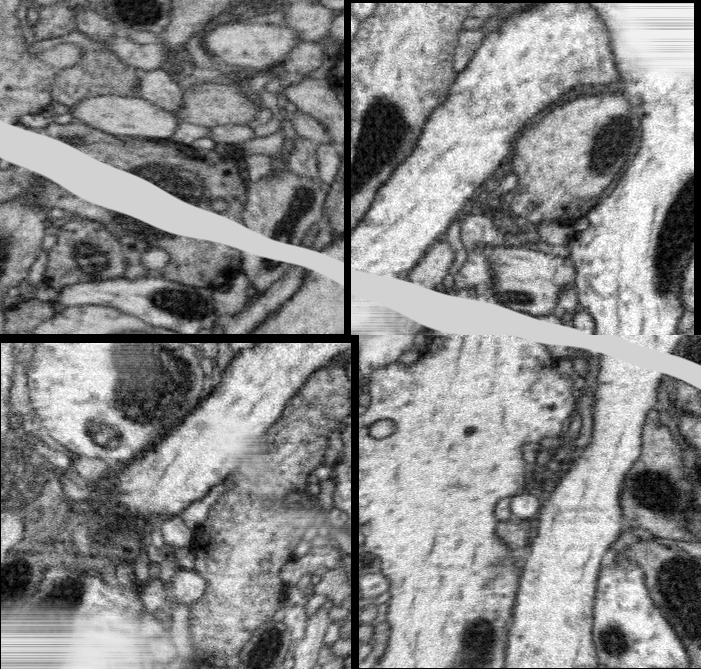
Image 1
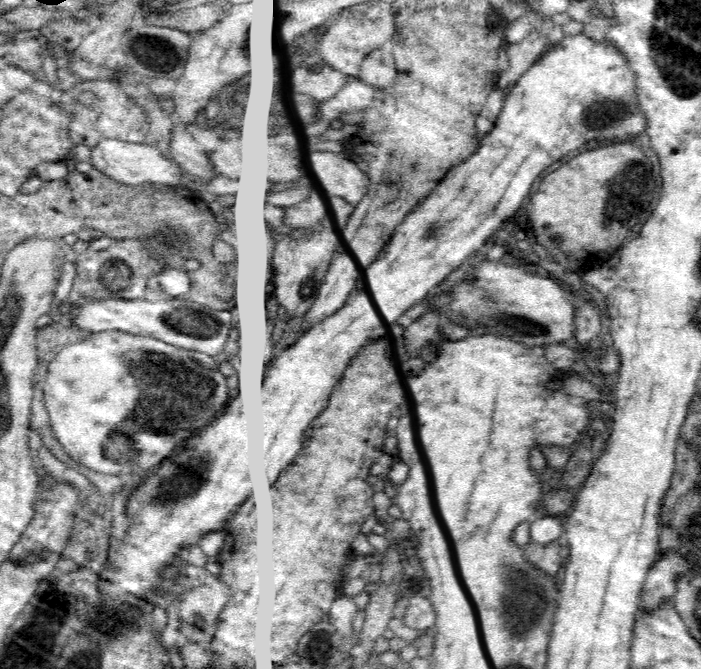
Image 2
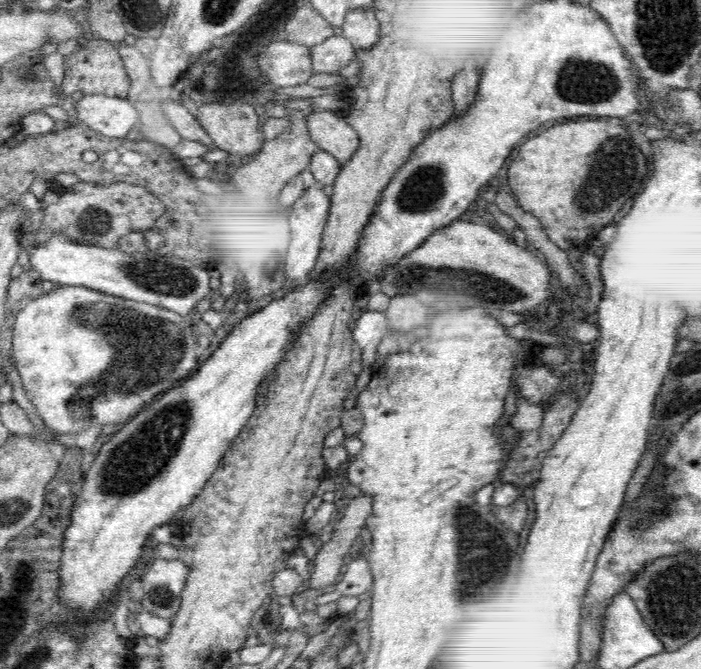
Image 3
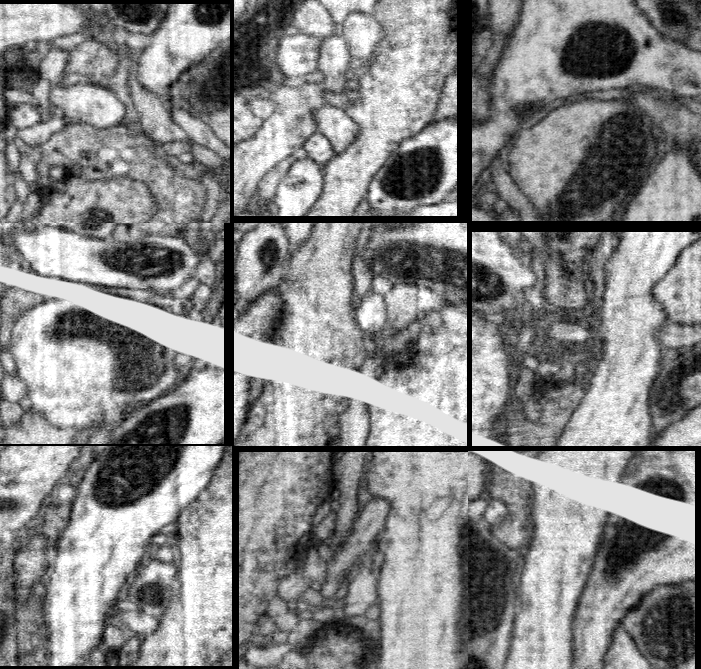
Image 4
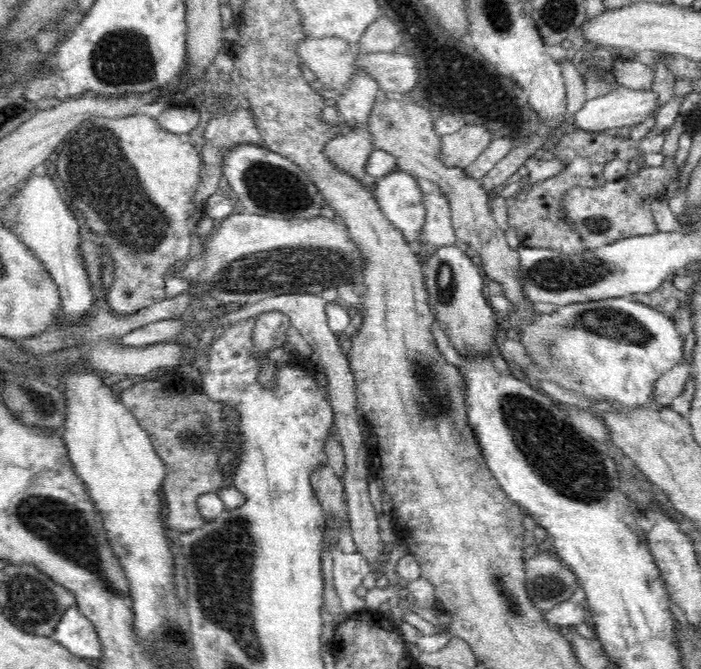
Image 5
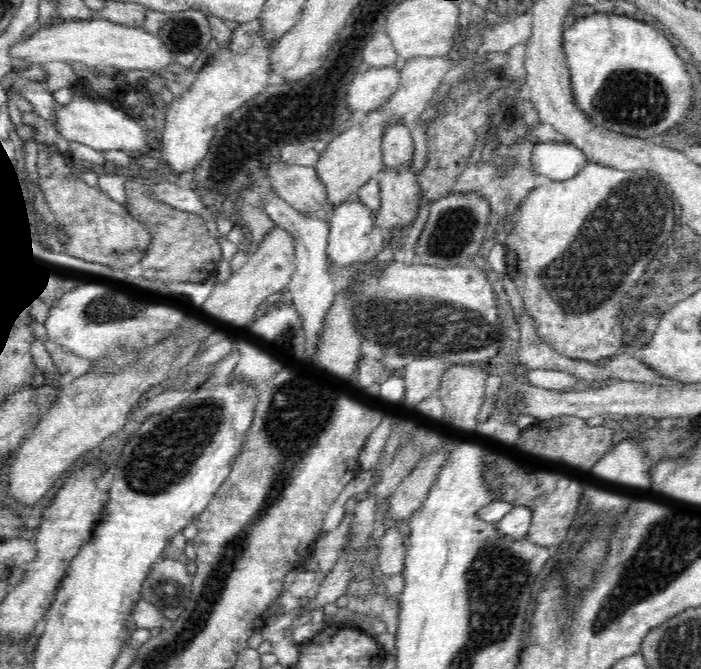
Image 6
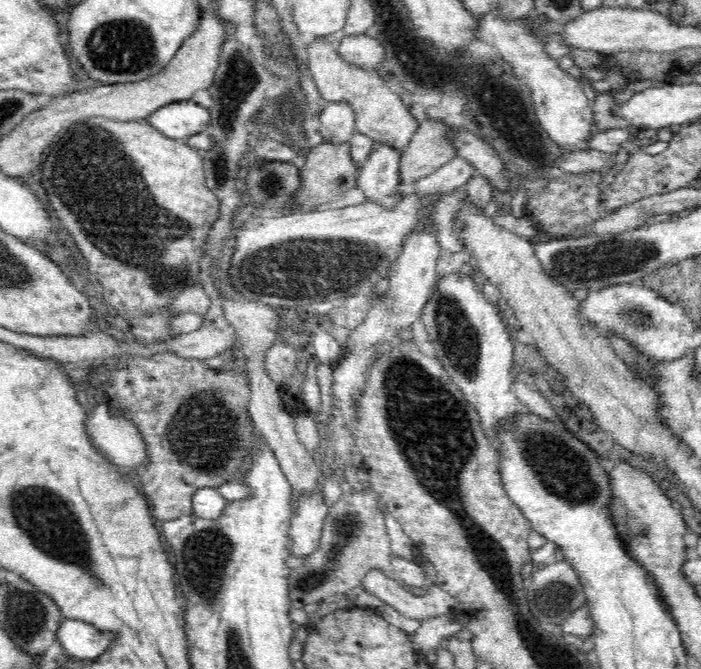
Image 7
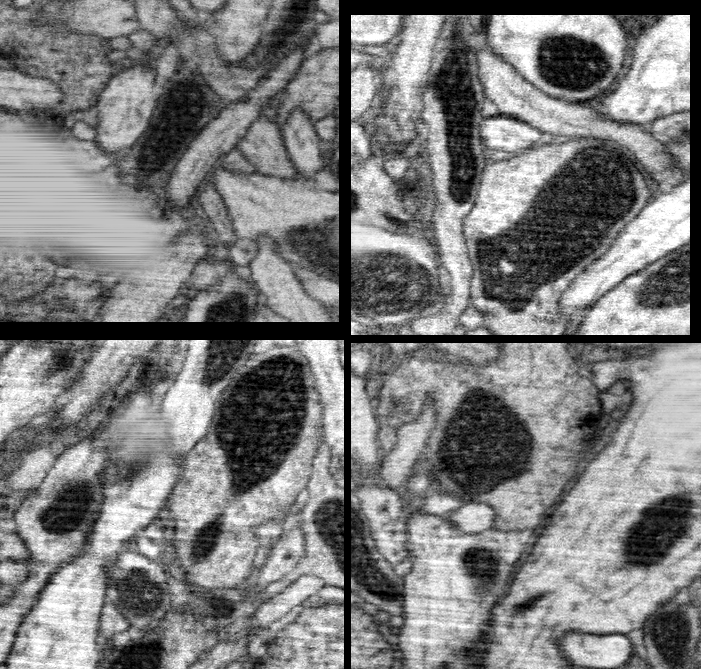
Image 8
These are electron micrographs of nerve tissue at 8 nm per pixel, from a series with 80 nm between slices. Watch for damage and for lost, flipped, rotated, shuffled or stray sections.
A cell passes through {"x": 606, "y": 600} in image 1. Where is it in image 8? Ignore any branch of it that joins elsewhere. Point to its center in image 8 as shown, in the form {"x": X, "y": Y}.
{"x": 612, "y": 652}

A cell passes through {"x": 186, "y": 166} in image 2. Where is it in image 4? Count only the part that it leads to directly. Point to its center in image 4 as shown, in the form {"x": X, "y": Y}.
{"x": 198, "y": 130}

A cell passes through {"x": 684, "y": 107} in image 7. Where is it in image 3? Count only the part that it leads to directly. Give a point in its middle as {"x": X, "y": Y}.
{"x": 112, "y": 117}

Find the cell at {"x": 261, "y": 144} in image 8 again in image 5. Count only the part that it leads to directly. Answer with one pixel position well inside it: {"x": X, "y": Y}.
{"x": 458, "y": 151}

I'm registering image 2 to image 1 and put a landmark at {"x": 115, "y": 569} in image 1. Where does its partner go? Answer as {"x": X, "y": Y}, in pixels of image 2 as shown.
{"x": 151, "y": 590}

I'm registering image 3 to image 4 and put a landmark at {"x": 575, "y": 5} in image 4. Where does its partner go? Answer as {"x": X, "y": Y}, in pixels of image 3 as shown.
{"x": 563, "y": 28}

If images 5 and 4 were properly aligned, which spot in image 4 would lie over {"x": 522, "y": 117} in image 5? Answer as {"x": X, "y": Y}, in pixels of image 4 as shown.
{"x": 180, "y": 105}

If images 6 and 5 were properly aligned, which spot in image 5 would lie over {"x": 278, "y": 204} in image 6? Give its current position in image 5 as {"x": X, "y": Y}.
{"x": 472, "y": 167}

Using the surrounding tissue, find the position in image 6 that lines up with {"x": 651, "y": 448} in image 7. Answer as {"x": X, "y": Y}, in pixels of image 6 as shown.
{"x": 83, "y": 426}

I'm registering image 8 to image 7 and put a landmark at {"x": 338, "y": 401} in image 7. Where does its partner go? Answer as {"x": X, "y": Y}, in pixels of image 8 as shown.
{"x": 355, "y": 403}

